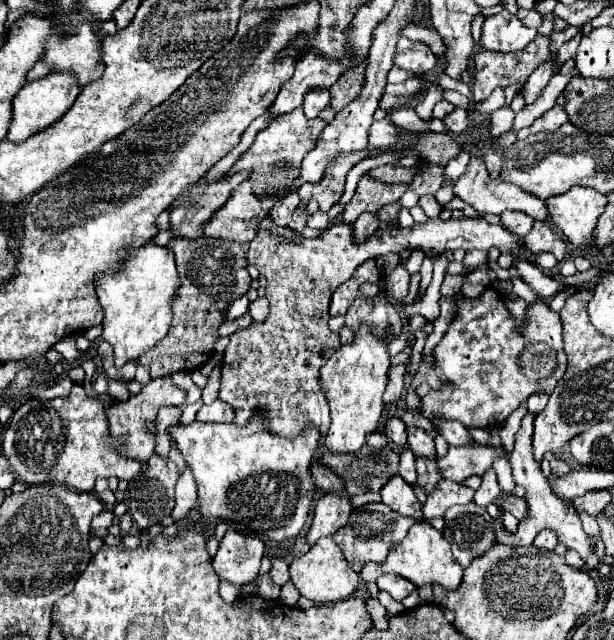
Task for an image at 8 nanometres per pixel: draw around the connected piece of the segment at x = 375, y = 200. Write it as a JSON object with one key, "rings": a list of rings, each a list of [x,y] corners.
{"rings":[[[366,173],[360,179],[354,197],[350,199],[350,203],[346,203],[346,209],[344,209],[342,217],[344,217],[346,223],[354,223],[364,211],[376,213],[386,203],[398,201],[406,189],[408,187],[404,183],[382,183],[382,181],[372,179]]]}

